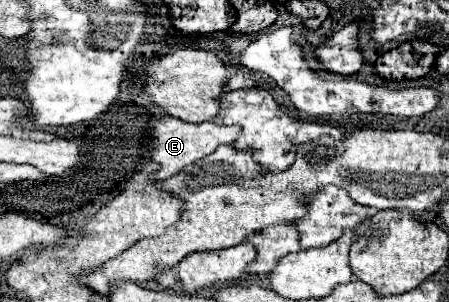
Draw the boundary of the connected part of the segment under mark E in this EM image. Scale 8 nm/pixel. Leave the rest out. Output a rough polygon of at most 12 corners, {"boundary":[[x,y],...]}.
{"boundary":[[165,116],[153,126],[155,180],[233,144],[237,126],[189,124]]}

